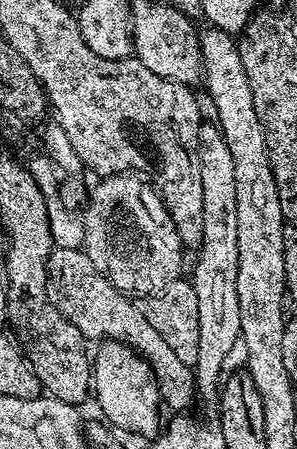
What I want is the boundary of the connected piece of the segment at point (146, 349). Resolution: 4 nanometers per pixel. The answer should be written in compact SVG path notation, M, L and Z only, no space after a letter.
M56 247L49 256L48 278L49 299L84 338L93 338L95 342L105 339L126 342L151 367L162 405L175 414L189 410L187 408L197 398L194 367L179 359L163 336L143 316L140 307L126 293L113 287L84 249Z

